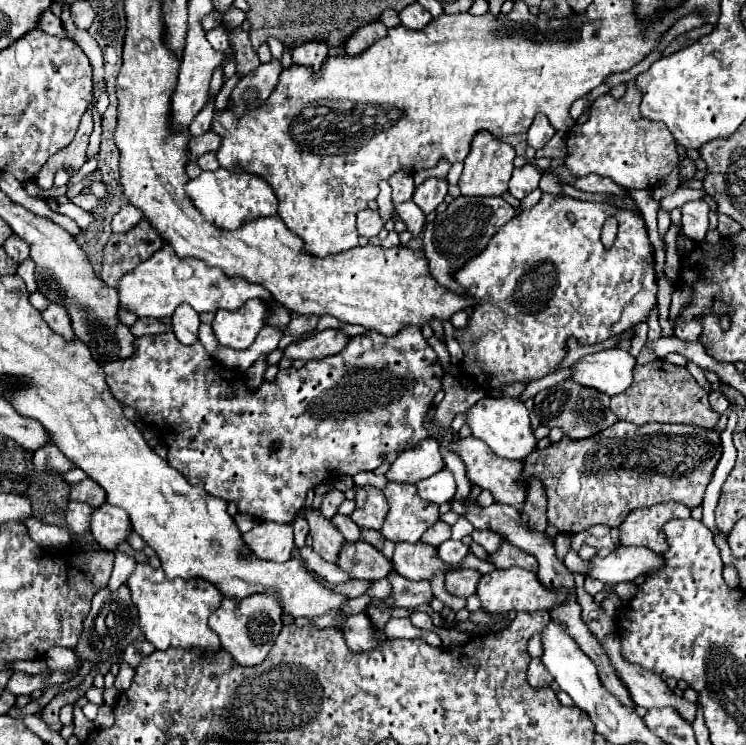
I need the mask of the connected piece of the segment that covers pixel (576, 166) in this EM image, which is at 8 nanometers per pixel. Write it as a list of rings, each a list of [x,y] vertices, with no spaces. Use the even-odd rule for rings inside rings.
[[[628,84],[628,90],[622,98],[604,94],[596,98],[590,108],[590,118],[586,124],[574,124],[568,130],[568,158],[566,168],[576,178],[588,174],[598,174],[612,178],[616,184],[626,188],[652,188],[662,178],[666,178],[678,164],[676,142],[670,130],[660,122],[644,120],[638,112],[640,90],[634,84]]]

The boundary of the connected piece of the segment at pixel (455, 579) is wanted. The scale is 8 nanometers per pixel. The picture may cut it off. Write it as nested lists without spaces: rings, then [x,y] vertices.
[[[452,570],[446,572],[446,590],[454,596],[468,598],[476,592],[482,574],[478,570]]]

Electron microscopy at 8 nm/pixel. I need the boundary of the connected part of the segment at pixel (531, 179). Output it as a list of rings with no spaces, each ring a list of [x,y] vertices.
[[[526,164],[522,168],[514,168],[514,174],[508,182],[508,190],[512,192],[512,196],[516,196],[518,200],[522,200],[524,196],[528,196],[534,188],[538,188],[538,180],[540,180],[540,170],[532,164]]]

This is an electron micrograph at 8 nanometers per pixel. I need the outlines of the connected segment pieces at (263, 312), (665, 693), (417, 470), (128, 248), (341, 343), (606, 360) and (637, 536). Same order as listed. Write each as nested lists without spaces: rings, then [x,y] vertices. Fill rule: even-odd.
[[[248,300],[238,310],[218,310],[212,330],[222,346],[244,350],[252,346],[256,334],[266,326],[270,310],[266,300]]]
[[[608,634],[602,640],[598,640],[604,652],[608,652],[608,658],[622,680],[622,684],[628,688],[632,700],[636,706],[642,706],[646,710],[650,708],[664,708],[672,706],[680,712],[680,716],[688,722],[694,722],[696,718],[696,704],[690,704],[682,696],[676,696],[664,680],[660,680],[656,674],[632,666],[630,662],[624,662],[624,656],[620,656],[620,638],[616,634]]]
[[[428,438],[428,440],[420,440],[416,448],[402,452],[386,472],[386,478],[398,484],[406,484],[406,482],[416,484],[418,480],[428,478],[442,468],[444,468],[444,460],[440,456],[438,442],[434,438]]]
[[[134,226],[128,234],[112,234],[104,248],[102,280],[116,288],[116,282],[120,282],[128,270],[148,260],[162,244],[162,238],[152,226]]]
[[[322,330],[322,332],[316,332],[314,336],[308,336],[304,340],[298,340],[294,344],[286,346],[284,358],[302,360],[302,362],[326,358],[326,356],[342,352],[342,348],[348,344],[348,340],[350,340],[350,336],[342,334],[340,330]]]
[[[608,348],[580,358],[572,366],[572,380],[614,396],[624,392],[634,382],[634,366],[636,360],[630,352]]]
[[[678,502],[632,510],[632,514],[628,514],[628,518],[620,524],[620,542],[624,546],[646,546],[656,554],[666,554],[668,544],[664,540],[664,524],[670,520],[689,517],[691,509],[680,506]]]

